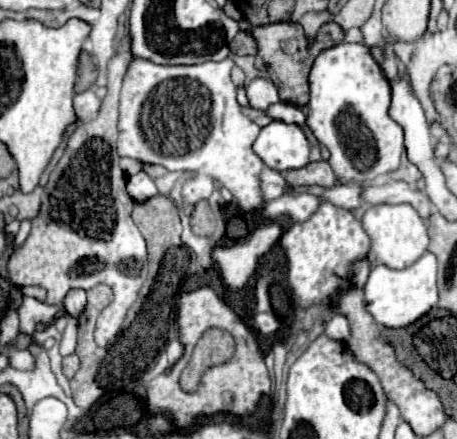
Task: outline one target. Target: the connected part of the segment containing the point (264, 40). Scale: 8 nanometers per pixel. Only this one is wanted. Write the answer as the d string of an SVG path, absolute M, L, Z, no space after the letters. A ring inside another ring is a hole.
M240 20L240 28L242 30L250 30L252 36L258 42L258 60L256 60L256 68L258 70L268 70L272 82L278 88L280 100L294 104L294 106L306 106L308 104L308 74L312 70L312 64L316 60L316 56L326 50L332 48L336 44L340 44L344 40L344 30L336 24L336 22L326 22L320 26L316 38L306 38L304 30L300 24L296 22L278 22L278 24L266 24L266 26L258 26L252 28L246 20Z

